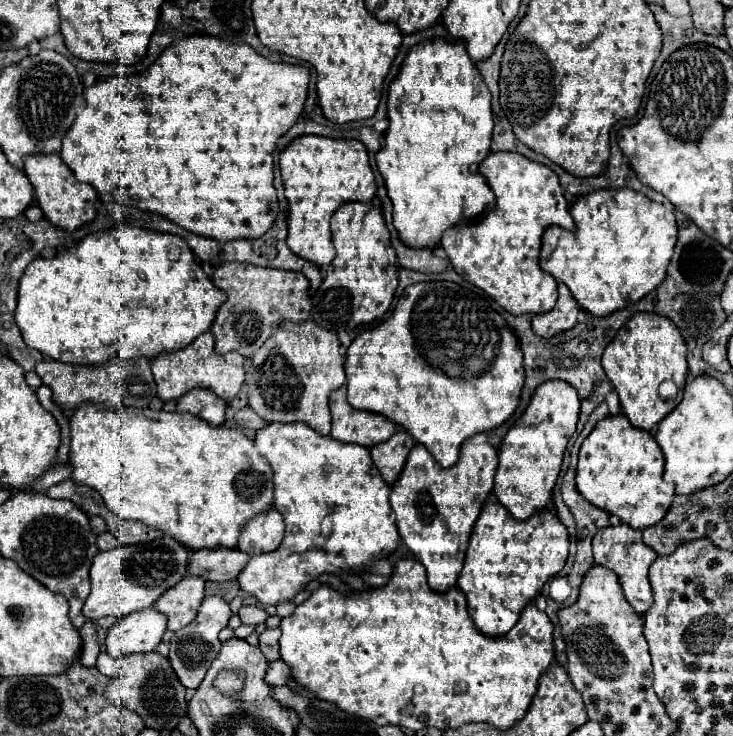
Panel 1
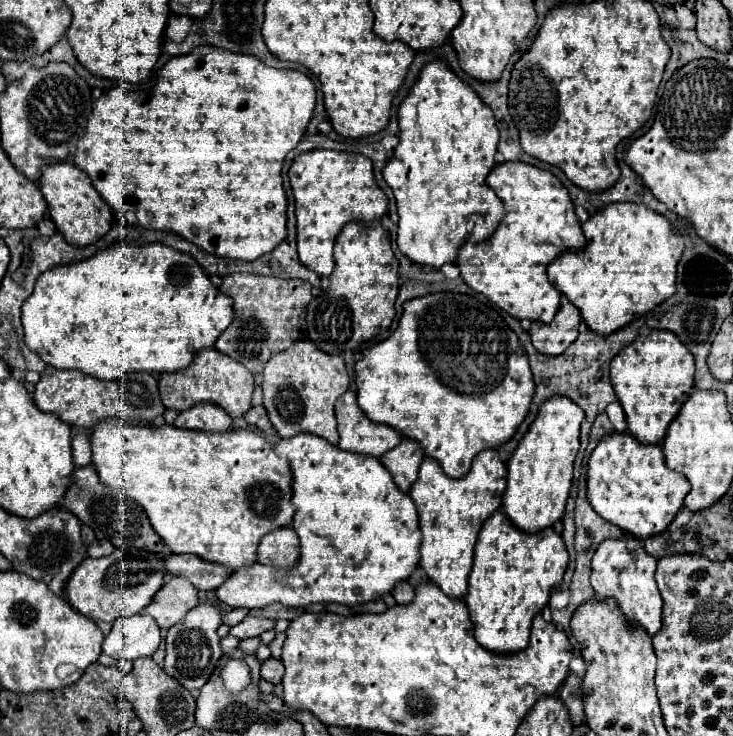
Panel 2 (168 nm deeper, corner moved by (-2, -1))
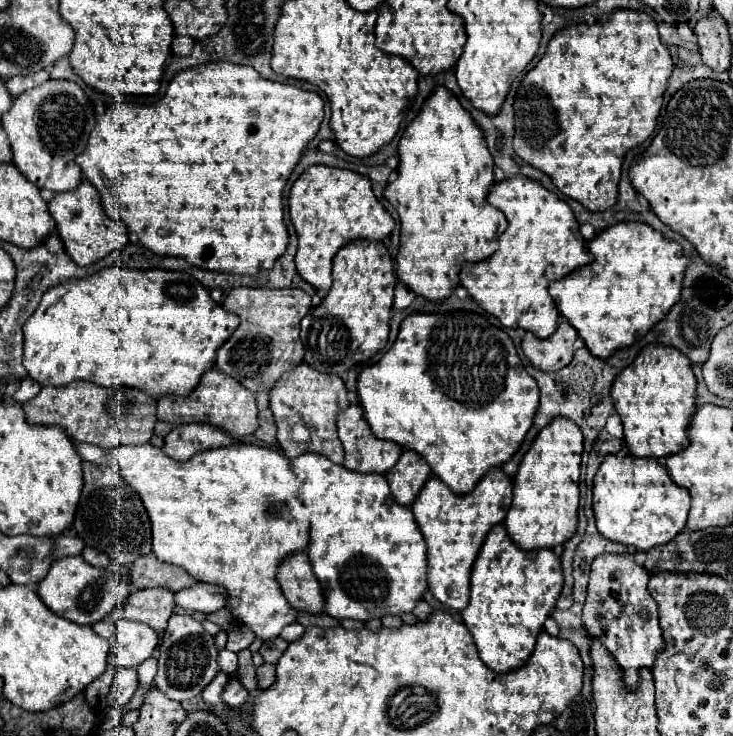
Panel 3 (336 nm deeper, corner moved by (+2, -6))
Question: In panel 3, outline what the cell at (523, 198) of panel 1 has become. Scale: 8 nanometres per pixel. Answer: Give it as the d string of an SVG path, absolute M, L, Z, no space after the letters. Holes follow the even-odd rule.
M524 175L494 183L494 187L488 193L488 201L490 201L490 205L494 205L496 209L500 209L506 215L508 227L502 233L500 247L492 257L484 259L484 261L462 265L460 285L470 293L470 297L484 311L498 317L504 327L526 329L526 331L532 331L534 335L546 339L558 327L558 309L548 293L548 283L562 279L564 275L572 273L574 269L578 269L582 265L588 265L592 261L590 253L586 251L586 241L578 231L580 225L574 219L574 213L568 207L568 203L564 203L558 195L548 191L540 181L528 179Z

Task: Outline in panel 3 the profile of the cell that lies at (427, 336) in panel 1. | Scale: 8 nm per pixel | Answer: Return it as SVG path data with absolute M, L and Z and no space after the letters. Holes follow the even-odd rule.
M470 311L410 313L384 357L364 367L358 375L358 397L378 439L388 439L420 453L432 473L462 495L470 493L488 469L516 453L538 407L538 385L524 369L512 339L484 315Z

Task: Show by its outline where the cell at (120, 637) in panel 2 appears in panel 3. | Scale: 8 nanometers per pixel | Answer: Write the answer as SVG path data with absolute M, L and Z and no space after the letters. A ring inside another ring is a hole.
M118 621L115 641L108 651L108 663L116 667L138 667L148 657L152 657L158 635L144 623Z

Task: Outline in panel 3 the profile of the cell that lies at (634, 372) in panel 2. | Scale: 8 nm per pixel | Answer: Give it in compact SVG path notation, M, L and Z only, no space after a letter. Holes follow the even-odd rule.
M646 345L636 359L618 373L610 389L616 413L624 425L624 439L634 457L668 457L688 445L686 427L694 413L696 377L690 361L668 345Z

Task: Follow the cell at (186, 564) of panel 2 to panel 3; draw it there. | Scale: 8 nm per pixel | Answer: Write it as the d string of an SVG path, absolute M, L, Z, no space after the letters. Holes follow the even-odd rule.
M154 553L138 557L138 561L134 561L134 565L130 567L130 575L132 575L134 589L168 587L172 591L178 591L198 583L182 567L154 559Z

